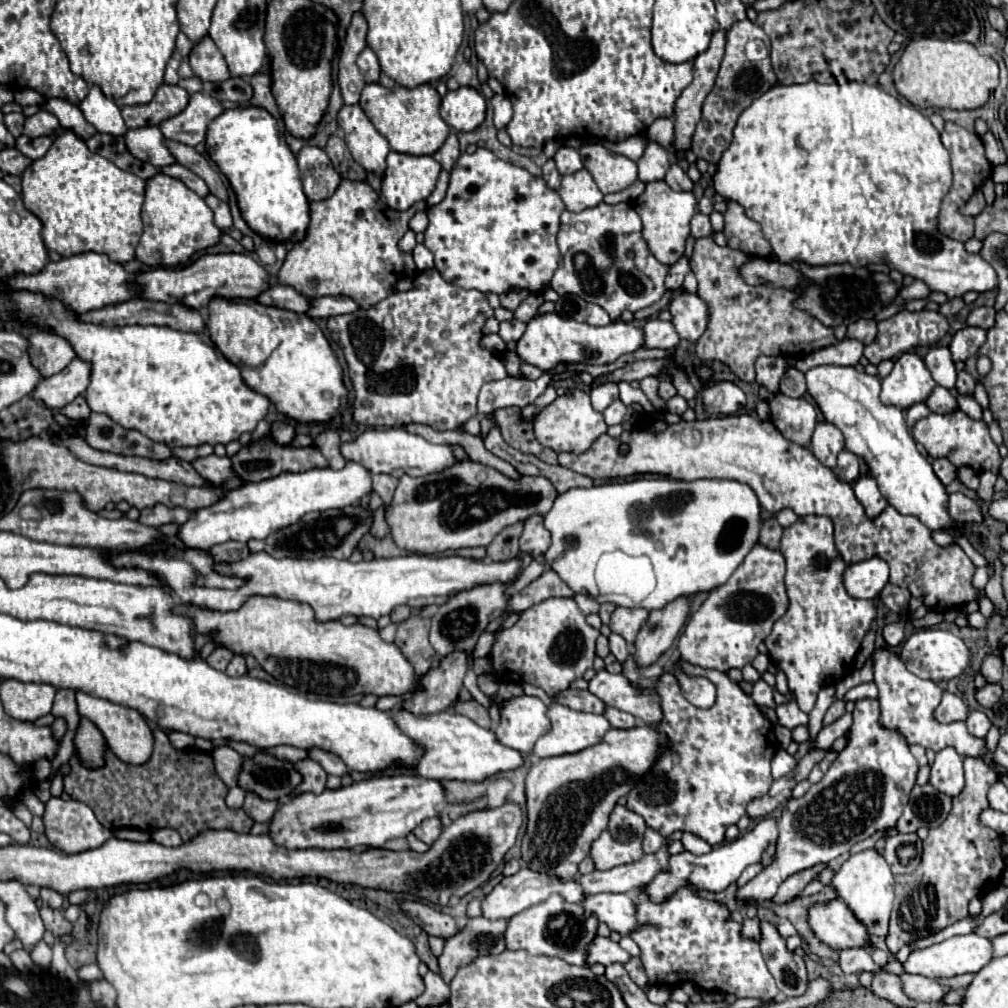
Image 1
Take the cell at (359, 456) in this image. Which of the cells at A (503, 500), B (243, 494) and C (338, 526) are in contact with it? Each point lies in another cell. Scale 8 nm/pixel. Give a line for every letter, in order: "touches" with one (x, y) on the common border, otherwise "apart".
A: touches (431, 474)
B: touches (361, 465)
C: apart

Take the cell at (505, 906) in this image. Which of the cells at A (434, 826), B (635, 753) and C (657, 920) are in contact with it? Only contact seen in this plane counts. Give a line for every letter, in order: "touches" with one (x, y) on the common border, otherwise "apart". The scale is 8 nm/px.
A: apart
B: touches (547, 874)
C: apart

